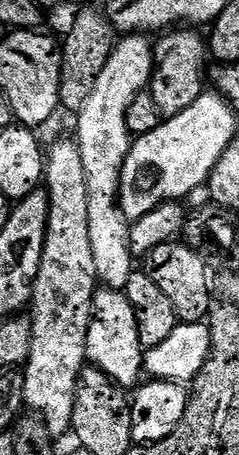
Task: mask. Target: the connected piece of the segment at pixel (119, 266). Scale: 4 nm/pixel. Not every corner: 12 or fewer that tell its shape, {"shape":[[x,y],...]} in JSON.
{"shape":[[154,45],[113,48],[74,140],[86,167],[101,286],[127,290],[132,226],[120,172],[130,103],[149,88]]}

